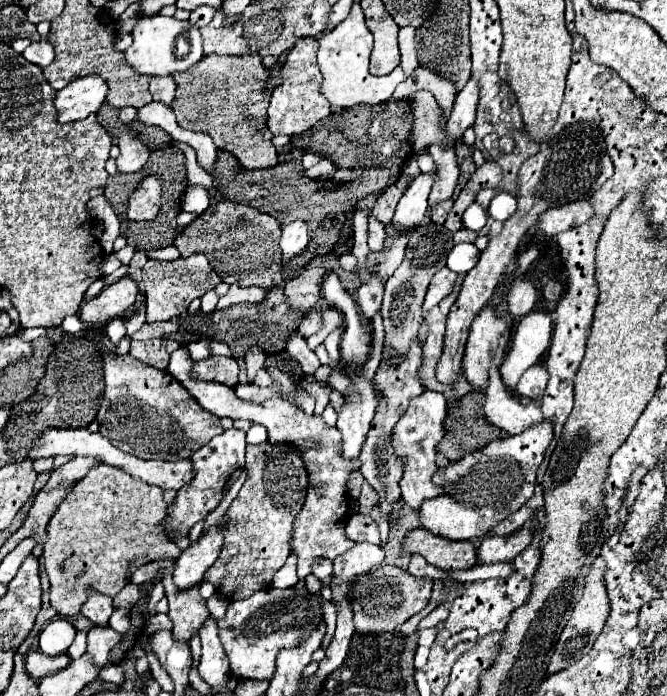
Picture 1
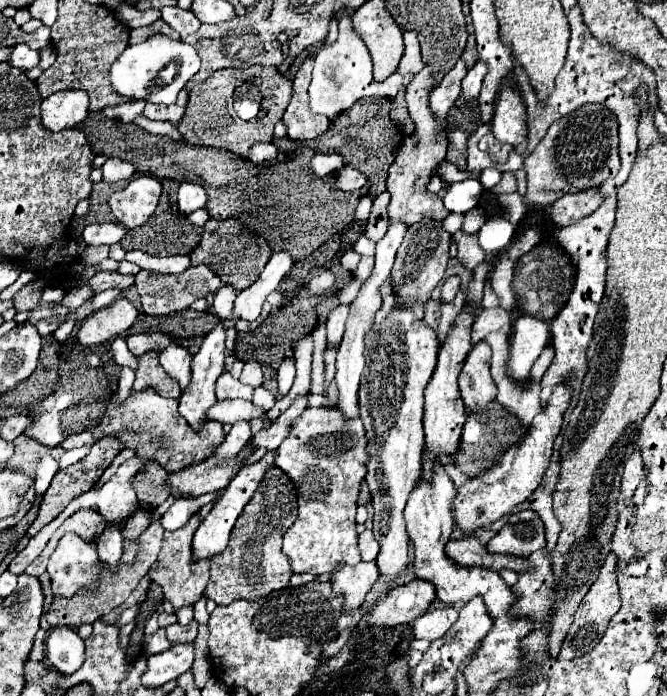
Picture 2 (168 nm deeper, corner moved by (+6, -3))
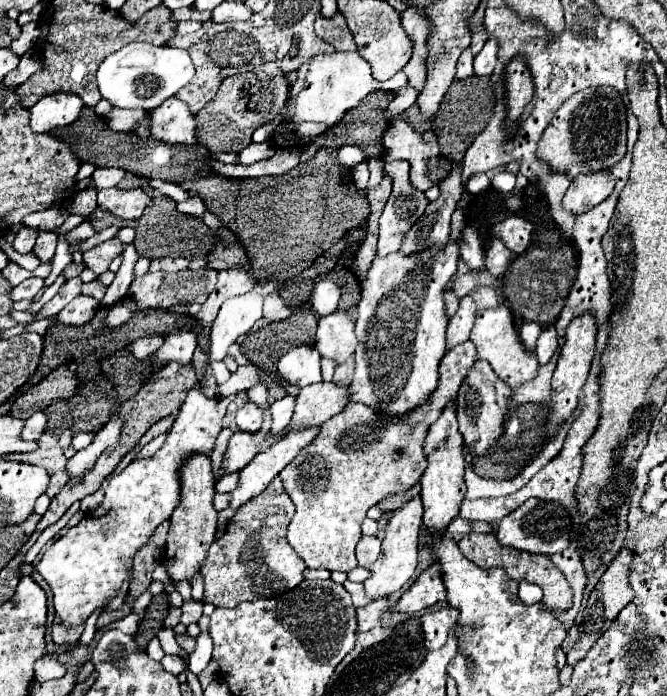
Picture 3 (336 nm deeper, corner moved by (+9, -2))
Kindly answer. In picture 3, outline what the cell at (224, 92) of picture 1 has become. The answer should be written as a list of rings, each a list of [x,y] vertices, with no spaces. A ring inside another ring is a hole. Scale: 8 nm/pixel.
[[[274,62],[260,64],[252,68],[248,74],[230,76],[222,82],[216,98],[206,104],[206,108],[200,110],[196,116],[198,124],[198,140],[208,150],[220,150],[220,152],[240,152],[252,142],[252,132],[274,120],[280,110],[286,106],[288,98],[288,82],[282,74],[282,70]]]

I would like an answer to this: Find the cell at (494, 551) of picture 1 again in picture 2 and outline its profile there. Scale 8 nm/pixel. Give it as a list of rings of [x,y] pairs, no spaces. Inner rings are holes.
[[[531,509],[517,513],[517,527],[507,521],[507,525],[487,543],[489,553],[519,555],[527,557],[545,545],[545,531],[539,515]]]

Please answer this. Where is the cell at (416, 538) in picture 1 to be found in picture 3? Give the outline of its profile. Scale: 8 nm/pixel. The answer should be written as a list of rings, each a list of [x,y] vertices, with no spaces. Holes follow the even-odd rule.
[[[470,532],[468,536],[464,536],[460,542],[460,552],[474,562],[480,568],[504,568],[506,574],[516,580],[516,582],[534,582],[544,590],[544,610],[548,612],[564,612],[572,608],[572,588],[566,580],[566,576],[550,562],[548,556],[544,554],[532,554],[532,552],[520,552],[516,548],[508,548],[502,546],[496,538],[494,532]]]

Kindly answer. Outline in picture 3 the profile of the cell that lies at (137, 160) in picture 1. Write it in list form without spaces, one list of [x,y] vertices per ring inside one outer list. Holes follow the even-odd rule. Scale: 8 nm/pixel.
[[[96,168],[94,170],[94,174],[92,174],[92,182],[96,184],[96,188],[98,190],[102,190],[102,188],[112,188],[112,186],[116,186],[122,178],[124,178],[124,170],[120,170],[120,168]]]

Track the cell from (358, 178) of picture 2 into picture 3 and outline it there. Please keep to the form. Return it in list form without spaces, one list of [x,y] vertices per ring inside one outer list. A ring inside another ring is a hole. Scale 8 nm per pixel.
[[[366,162],[356,164],[356,166],[352,168],[352,176],[354,176],[354,184],[356,184],[360,190],[366,190],[366,186],[368,186],[368,176],[370,176],[368,164],[366,164]]]

